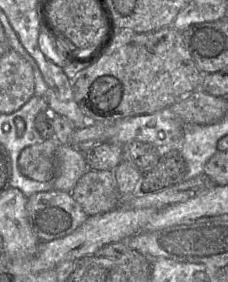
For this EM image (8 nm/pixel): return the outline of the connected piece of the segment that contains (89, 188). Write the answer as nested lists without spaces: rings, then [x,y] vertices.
[[[89,169],[71,194],[89,217],[111,211],[121,204],[114,171]]]

